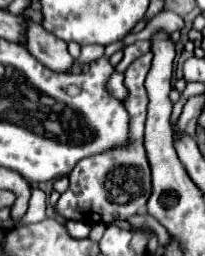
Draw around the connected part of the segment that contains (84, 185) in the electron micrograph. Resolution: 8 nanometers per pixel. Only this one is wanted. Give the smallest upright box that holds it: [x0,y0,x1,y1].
[54,53,152,223]

